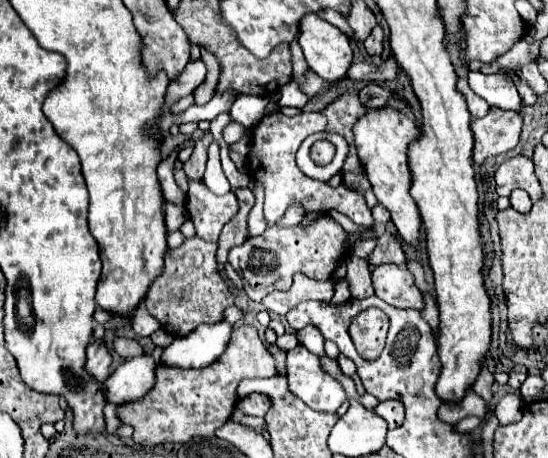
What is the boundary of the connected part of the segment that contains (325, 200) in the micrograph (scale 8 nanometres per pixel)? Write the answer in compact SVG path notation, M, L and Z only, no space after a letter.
M275 112L265 116L255 128L253 128L253 142L251 142L251 152L247 154L247 164L249 164L249 176L253 180L263 182L265 186L265 218L269 224L275 224L277 220L283 218L285 210L289 208L289 204L299 202L303 204L309 212L329 212L329 210L339 210L341 214L345 214L347 218L351 218L357 226L361 228L371 228L375 224L369 206L365 204L365 198L353 190L347 190L345 186L337 186L331 188L325 182L313 180L309 176L305 176L297 164L295 164L295 152L299 148L299 144L315 134L315 132L323 132L325 130L325 116L319 112L301 112L293 118Z

